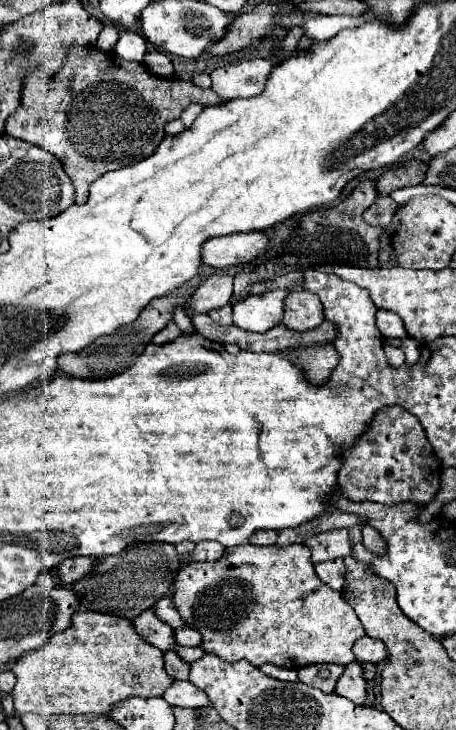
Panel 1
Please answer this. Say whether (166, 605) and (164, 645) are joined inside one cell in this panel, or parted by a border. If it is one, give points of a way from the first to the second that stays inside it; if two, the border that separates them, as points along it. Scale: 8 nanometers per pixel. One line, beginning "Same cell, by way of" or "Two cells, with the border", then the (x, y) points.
Two cells, with the border (152, 608), (158, 619), (163, 620), (164, 623), (167, 623), (175, 630)

